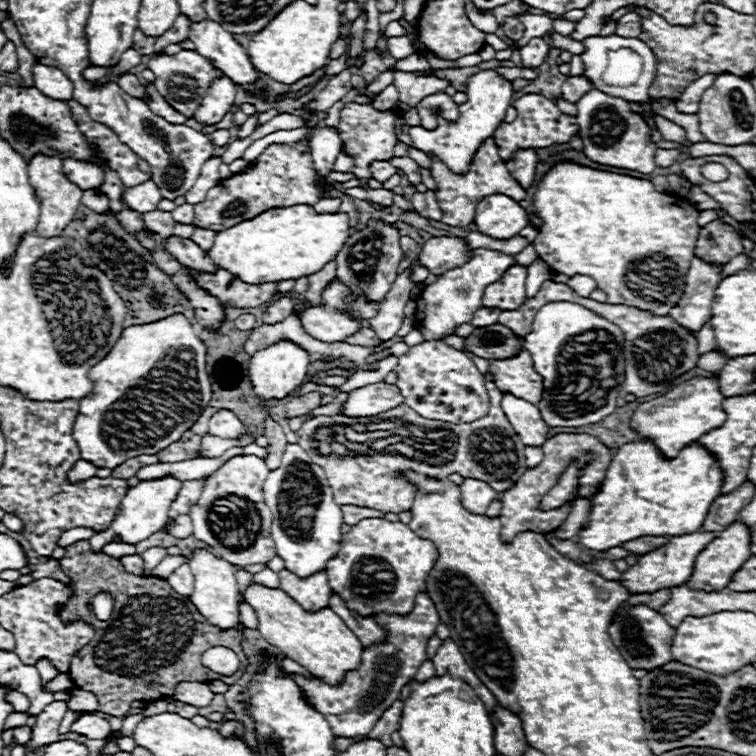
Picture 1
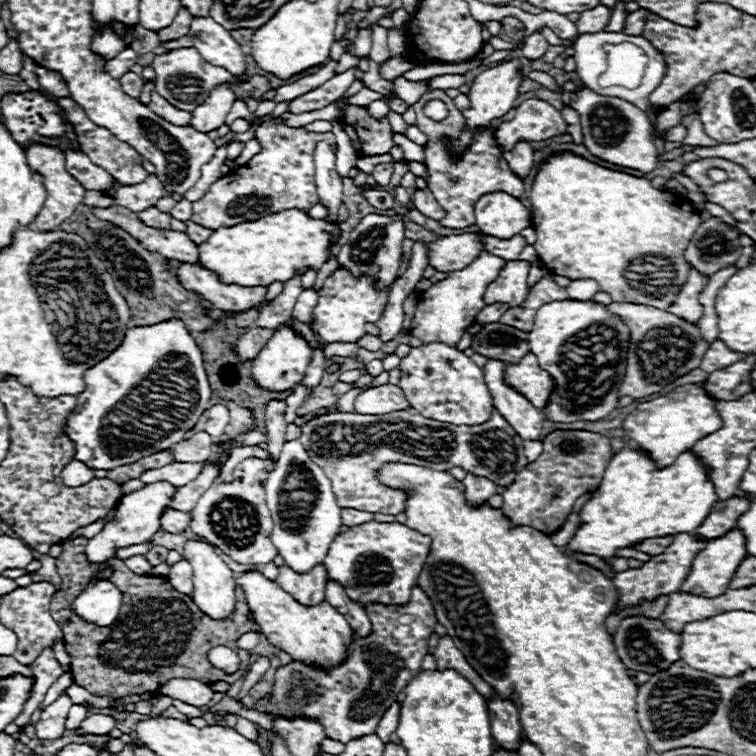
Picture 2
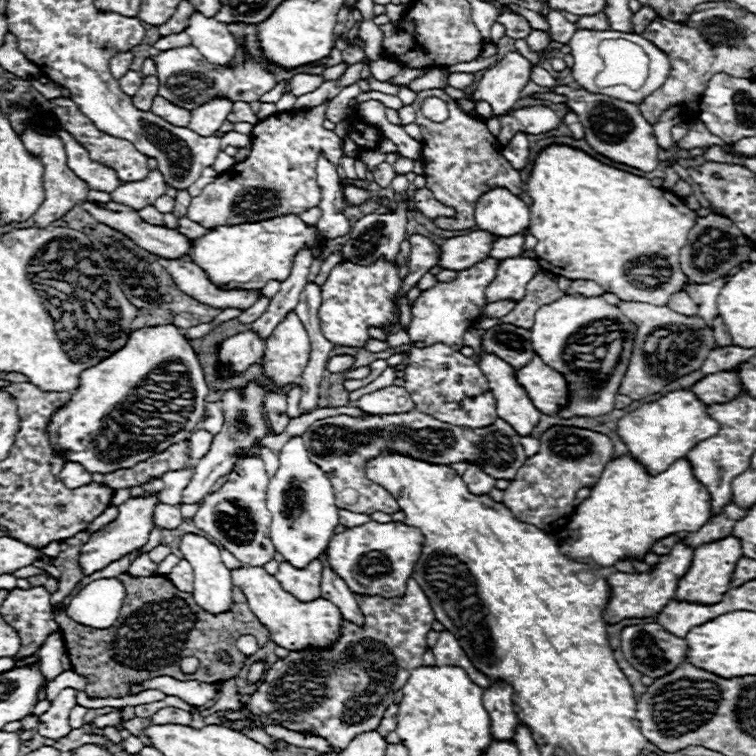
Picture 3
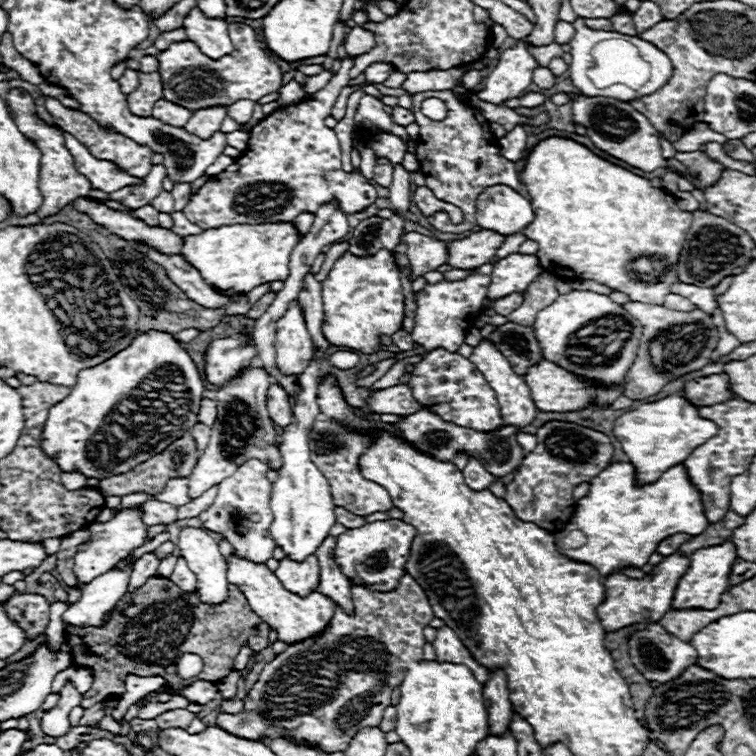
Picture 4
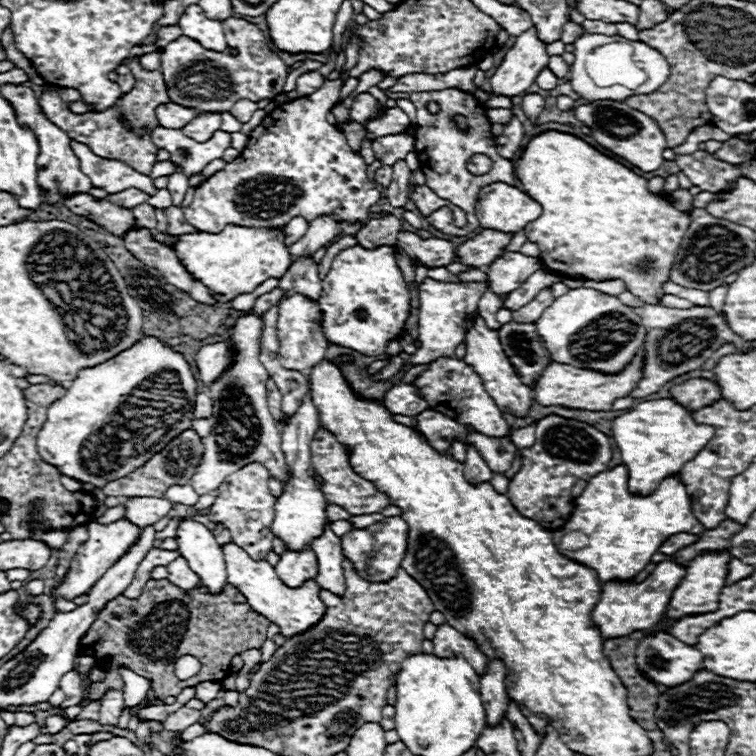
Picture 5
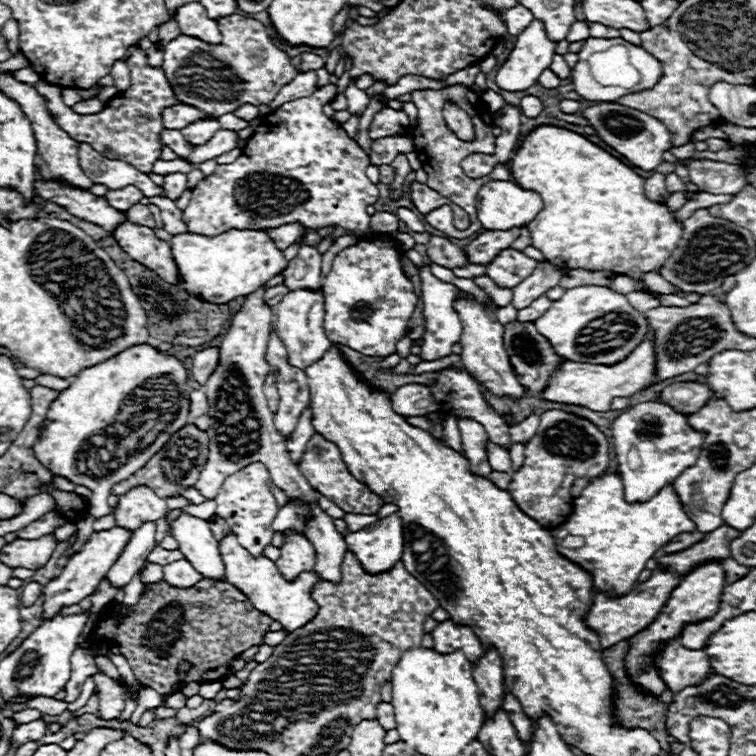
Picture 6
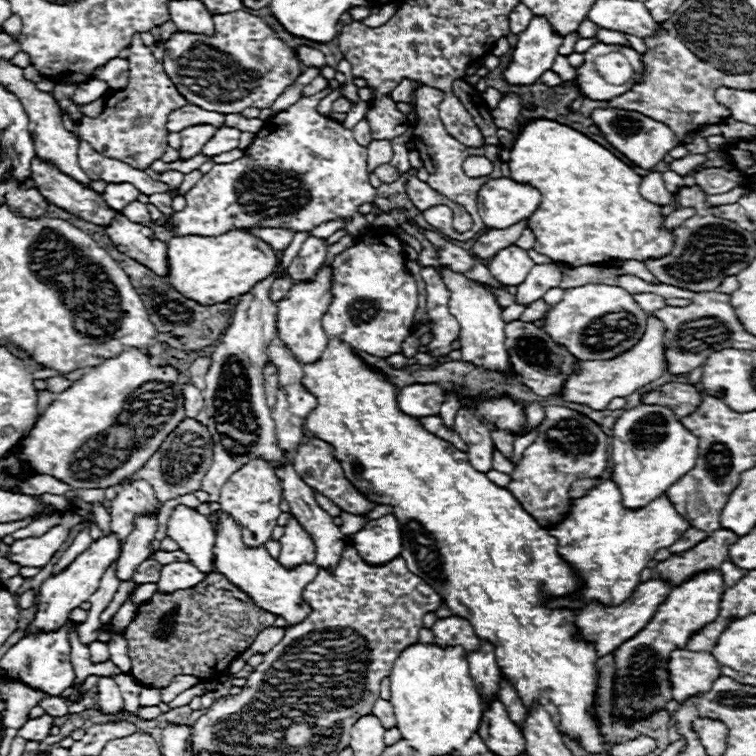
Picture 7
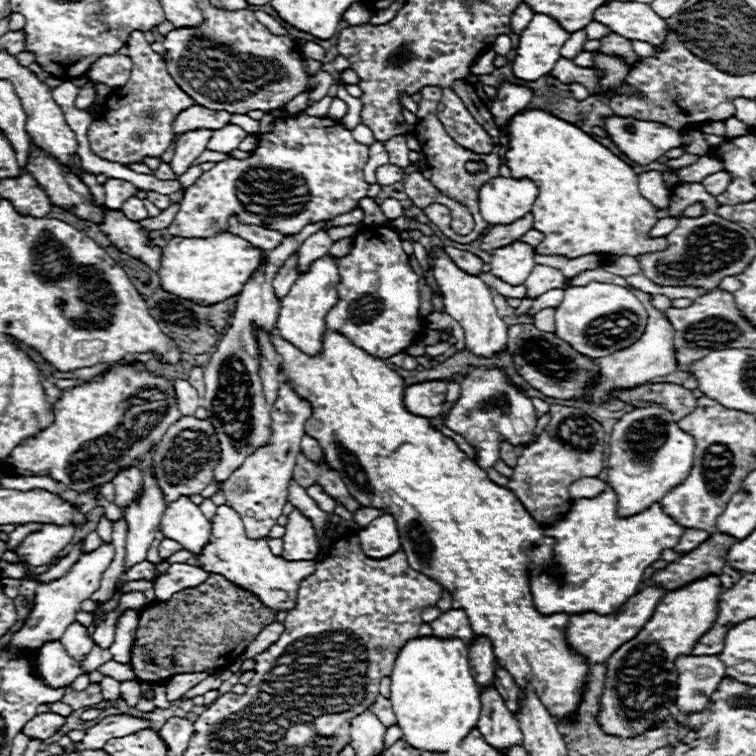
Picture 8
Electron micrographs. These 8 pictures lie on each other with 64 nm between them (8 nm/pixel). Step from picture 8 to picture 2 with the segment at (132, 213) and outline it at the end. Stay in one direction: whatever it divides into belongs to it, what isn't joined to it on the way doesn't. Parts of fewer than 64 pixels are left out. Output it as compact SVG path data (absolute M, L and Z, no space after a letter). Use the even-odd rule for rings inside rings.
M150 208L144 212L138 212L138 218L144 226L156 228L156 230L170 230L170 214L160 212L158 208Z

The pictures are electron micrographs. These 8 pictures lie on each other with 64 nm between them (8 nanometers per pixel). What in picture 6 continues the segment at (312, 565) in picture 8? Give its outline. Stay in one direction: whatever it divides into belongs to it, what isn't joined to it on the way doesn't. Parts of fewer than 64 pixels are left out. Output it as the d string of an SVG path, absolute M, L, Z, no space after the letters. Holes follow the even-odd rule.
M232 532L220 542L220 554L222 554L224 566L226 566L226 582L230 582L238 590L242 590L242 594L246 594L246 598L250 600L250 604L256 610L262 610L272 620L280 622L284 632L294 632L294 630L306 626L318 614L320 606L310 596L310 590L314 588L314 584L318 580L316 572L300 574L298 580L288 582L280 576L280 572L272 560L268 560L266 556L254 558L248 550L244 550L236 542L236 536ZM156 546L156 548L148 554L146 564L160 564L160 566L166 566L166 564L170 564L172 560L178 560L178 558L184 558L180 550L164 550L164 548Z

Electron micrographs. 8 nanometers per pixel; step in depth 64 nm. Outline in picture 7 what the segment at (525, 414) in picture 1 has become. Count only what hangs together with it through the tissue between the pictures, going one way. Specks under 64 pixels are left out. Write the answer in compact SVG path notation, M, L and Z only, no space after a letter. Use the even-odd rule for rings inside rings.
M444 268L442 280L446 282L448 290L452 290L448 306L450 306L450 314L454 314L458 318L458 324L460 324L462 360L472 362L474 366L484 368L488 372L508 374L510 362L508 362L506 346L504 344L500 346L500 322L502 322L502 318L500 318L500 306L496 304L496 298L488 290L484 290L476 280L468 280L466 276L452 272L448 268Z

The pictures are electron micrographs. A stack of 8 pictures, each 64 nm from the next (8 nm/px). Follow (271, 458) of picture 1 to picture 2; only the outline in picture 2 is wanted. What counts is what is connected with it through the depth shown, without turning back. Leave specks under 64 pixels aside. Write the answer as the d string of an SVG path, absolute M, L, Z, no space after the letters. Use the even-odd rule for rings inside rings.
M272 400L266 408L266 438L268 438L268 452L272 454L272 460L278 462L278 456L282 452L282 446L286 442L286 422L284 422L284 408L286 402Z

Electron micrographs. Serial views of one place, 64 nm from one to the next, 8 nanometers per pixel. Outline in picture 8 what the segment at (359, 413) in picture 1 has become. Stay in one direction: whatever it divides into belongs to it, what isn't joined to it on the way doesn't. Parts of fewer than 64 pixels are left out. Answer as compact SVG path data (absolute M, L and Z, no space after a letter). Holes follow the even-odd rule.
M444 380L420 382L420 384L412 384L404 390L404 406L412 414L418 414L424 418L434 418L434 416L440 416L440 412L442 412L440 404L444 402L444 396L446 396Z

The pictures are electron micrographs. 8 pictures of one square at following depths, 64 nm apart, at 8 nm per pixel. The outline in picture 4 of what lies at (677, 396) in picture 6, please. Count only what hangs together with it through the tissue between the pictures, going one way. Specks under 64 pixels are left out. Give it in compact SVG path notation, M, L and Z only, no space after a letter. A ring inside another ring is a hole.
M712 374L712 376L696 378L686 384L682 394L686 394L686 398L690 398L690 402L694 402L696 406L720 404L734 398L732 384L726 374Z

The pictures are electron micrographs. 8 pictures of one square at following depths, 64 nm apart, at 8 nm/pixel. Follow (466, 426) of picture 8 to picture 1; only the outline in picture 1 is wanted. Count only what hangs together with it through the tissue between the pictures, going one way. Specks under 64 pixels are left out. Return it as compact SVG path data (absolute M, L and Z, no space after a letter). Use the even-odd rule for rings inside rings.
M464 478L464 482L460 484L460 502L472 514L486 514L494 498L496 492L490 490L490 486L486 486L486 482L482 480Z

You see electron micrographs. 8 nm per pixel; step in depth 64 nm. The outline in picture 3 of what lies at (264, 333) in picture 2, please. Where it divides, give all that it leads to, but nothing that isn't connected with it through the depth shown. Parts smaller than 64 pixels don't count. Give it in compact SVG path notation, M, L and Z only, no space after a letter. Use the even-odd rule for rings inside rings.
M248 330L222 342L220 358L226 364L230 364L232 372L244 372L248 366L260 360L262 350L264 350L264 340L256 332Z

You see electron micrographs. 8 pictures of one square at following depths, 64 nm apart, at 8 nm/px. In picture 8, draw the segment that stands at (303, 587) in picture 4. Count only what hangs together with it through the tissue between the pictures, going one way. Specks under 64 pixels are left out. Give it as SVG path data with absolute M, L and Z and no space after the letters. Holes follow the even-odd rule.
M298 510L288 514L286 534L282 540L284 540L282 558L290 562L314 560L318 554L318 538L312 530L312 524Z

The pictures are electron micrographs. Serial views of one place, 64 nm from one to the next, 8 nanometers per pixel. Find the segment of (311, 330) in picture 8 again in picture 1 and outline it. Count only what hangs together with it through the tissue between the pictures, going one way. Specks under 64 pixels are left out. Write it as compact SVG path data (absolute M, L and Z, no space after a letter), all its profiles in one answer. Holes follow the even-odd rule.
M278 342L266 350L258 350L248 364L248 376L252 382L252 388L260 400L280 400L296 392L306 376L308 376L308 364L310 364L310 354L302 350L300 346L294 346L292 342Z

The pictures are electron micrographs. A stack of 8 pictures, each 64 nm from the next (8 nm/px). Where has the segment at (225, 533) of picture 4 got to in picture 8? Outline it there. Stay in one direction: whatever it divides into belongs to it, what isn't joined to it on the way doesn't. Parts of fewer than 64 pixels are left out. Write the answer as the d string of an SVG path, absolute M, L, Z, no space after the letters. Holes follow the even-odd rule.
M280 382L280 392L270 414L274 422L274 438L270 438L270 446L266 450L256 450L250 458L246 458L246 462L222 486L226 506L238 512L244 522L246 536L252 540L268 538L270 528L276 524L278 516L282 516L282 508L286 504L288 494L288 482L292 478L292 468L300 452L300 440L304 436L304 422L310 414L310 402L300 398L286 382Z

